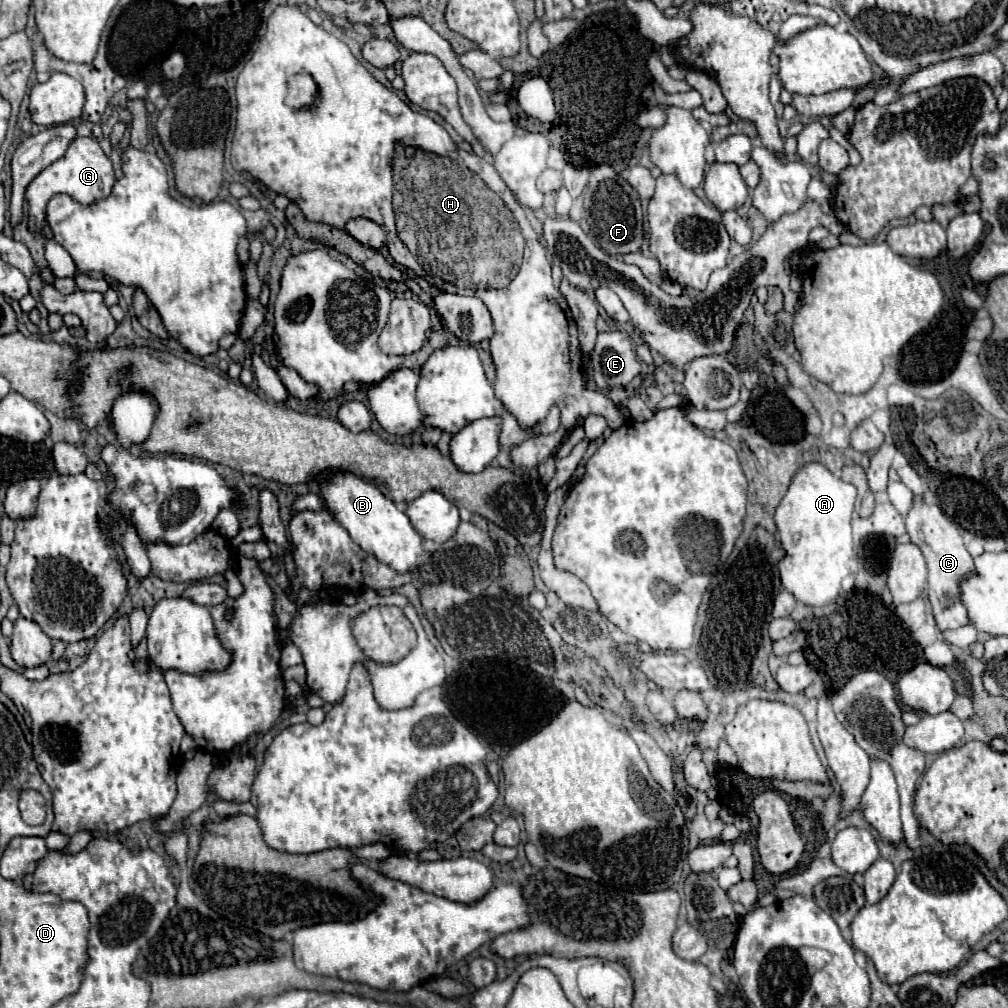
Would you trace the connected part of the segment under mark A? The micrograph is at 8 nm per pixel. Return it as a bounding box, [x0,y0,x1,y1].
[774,462,862,608]

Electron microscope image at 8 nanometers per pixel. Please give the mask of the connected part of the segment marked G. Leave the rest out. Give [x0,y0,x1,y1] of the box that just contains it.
[26,138,116,234]

